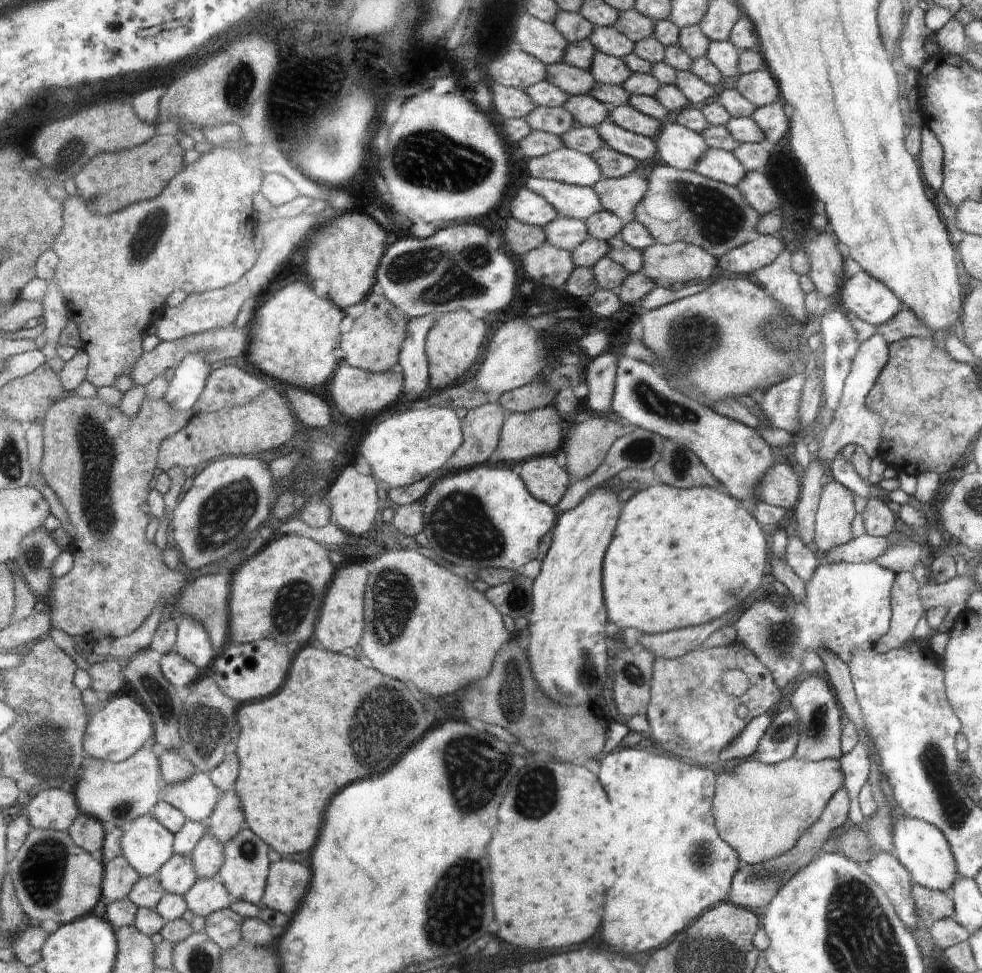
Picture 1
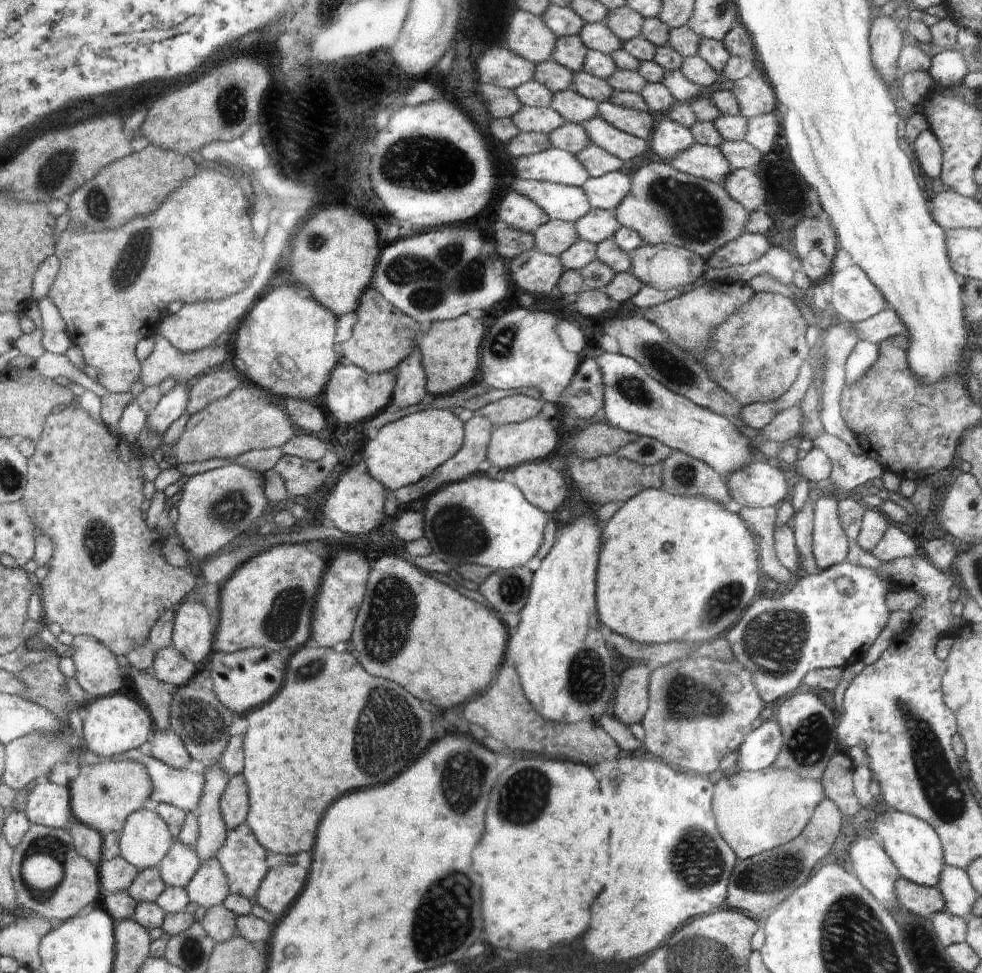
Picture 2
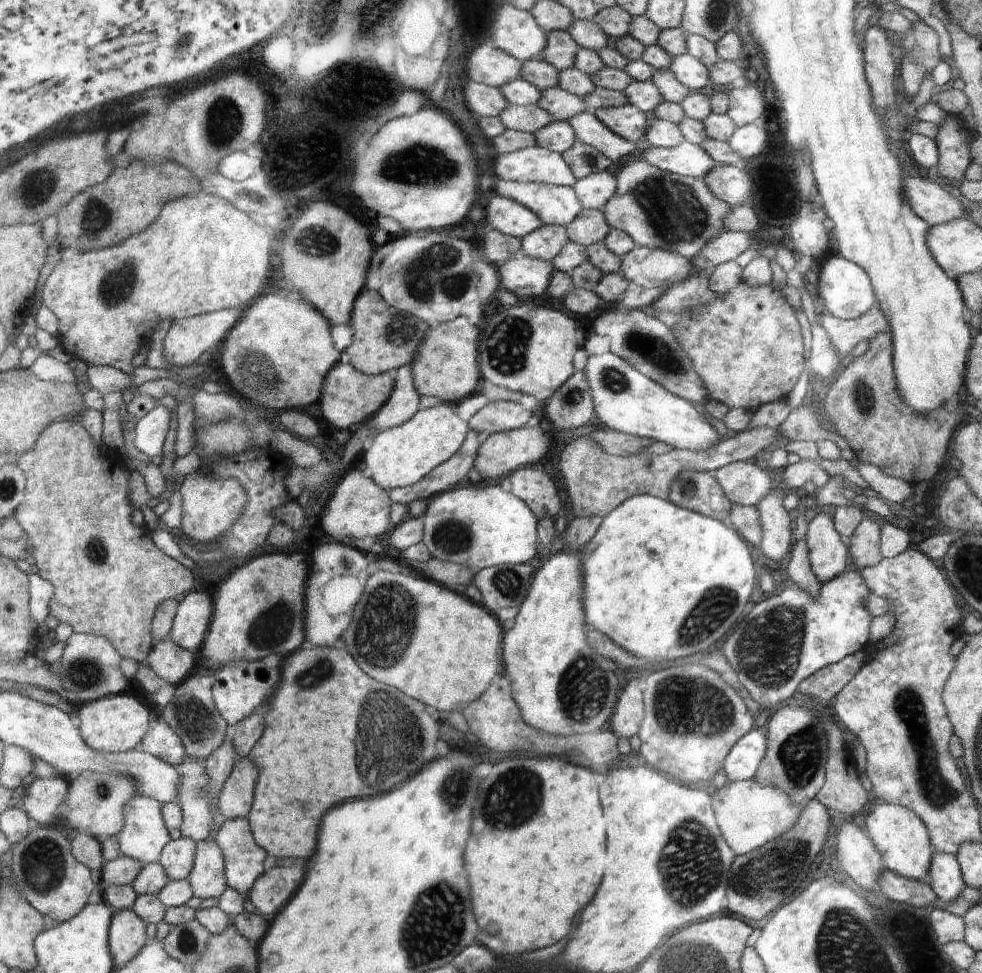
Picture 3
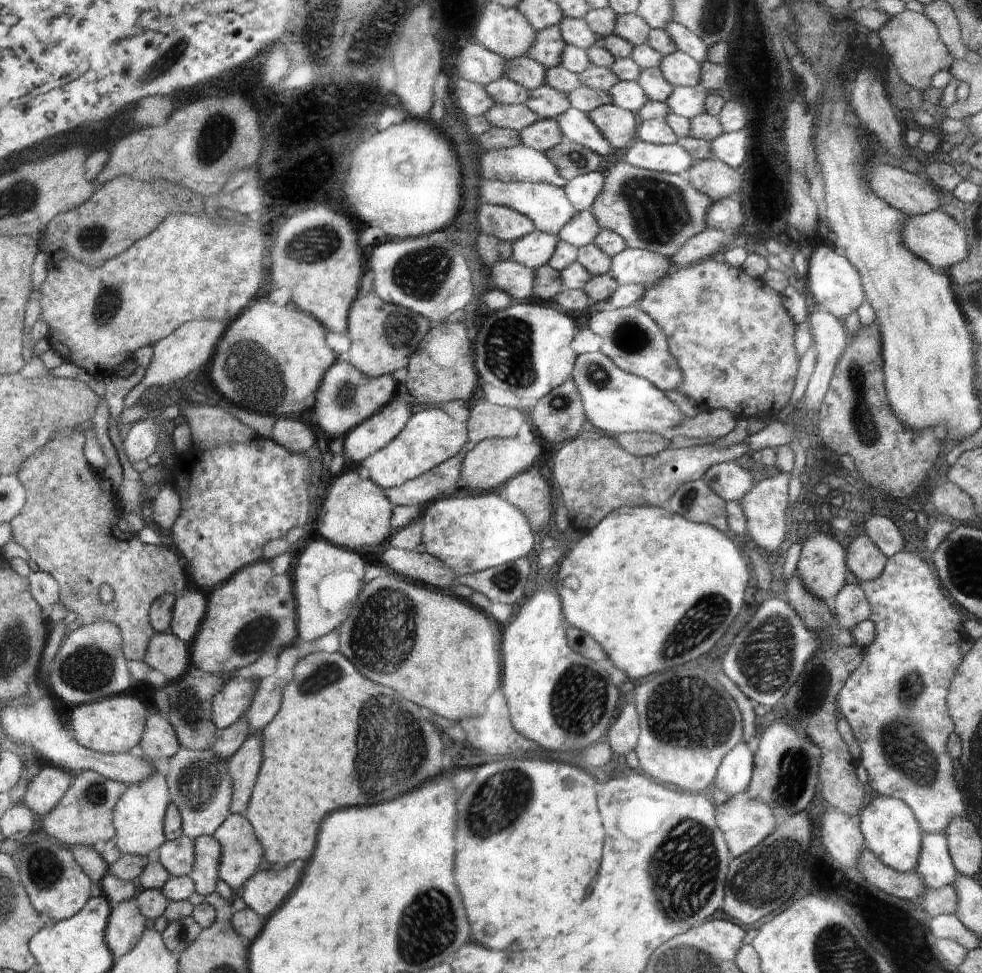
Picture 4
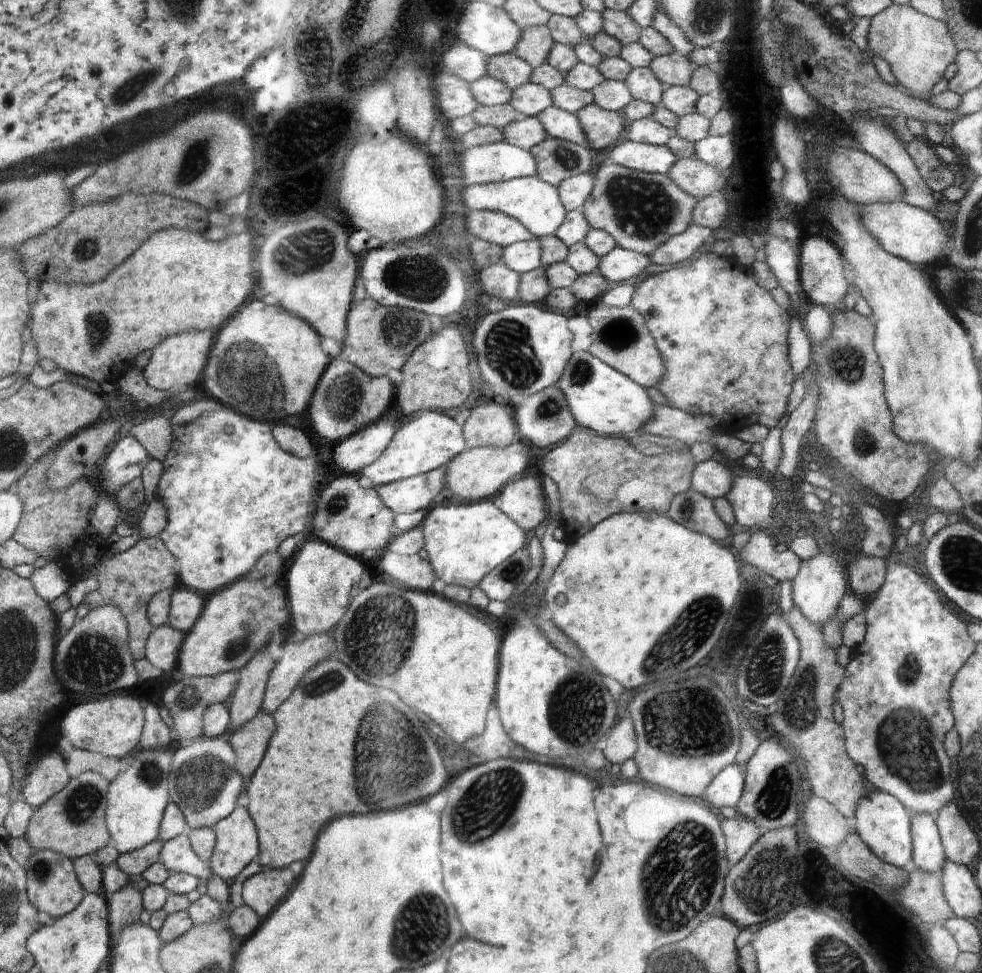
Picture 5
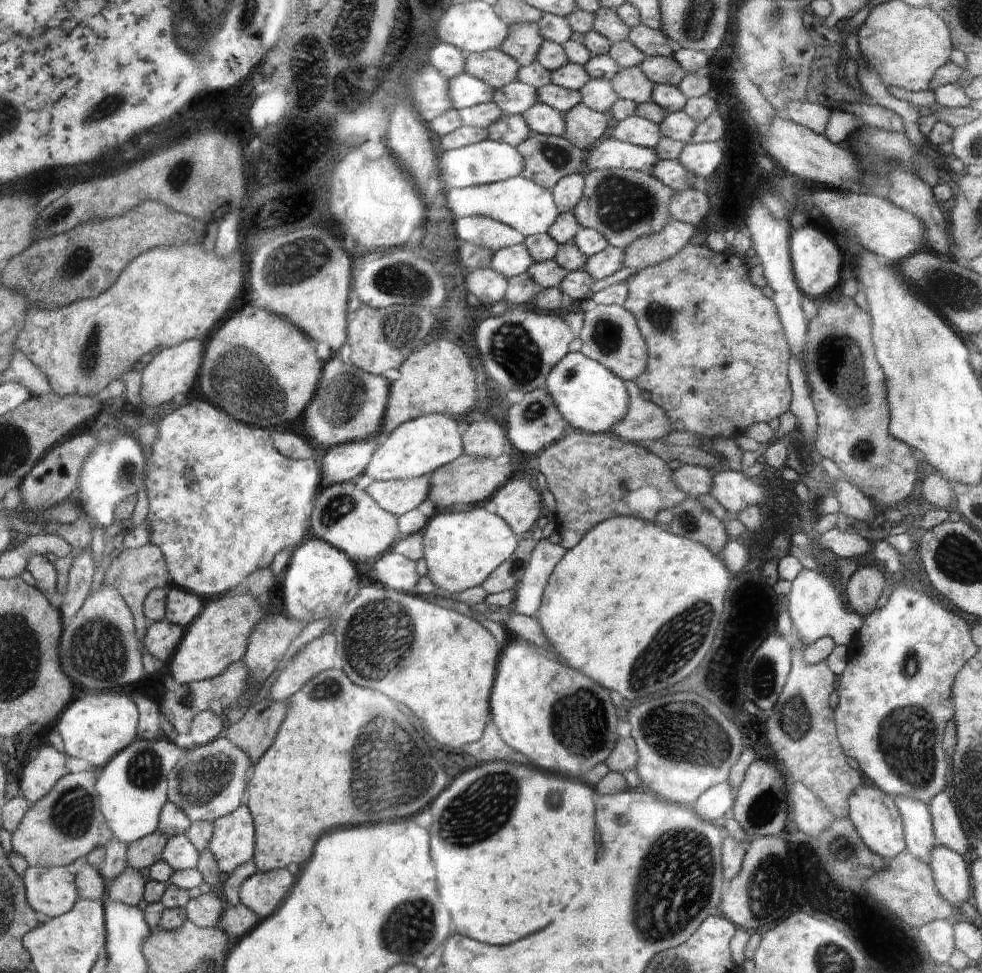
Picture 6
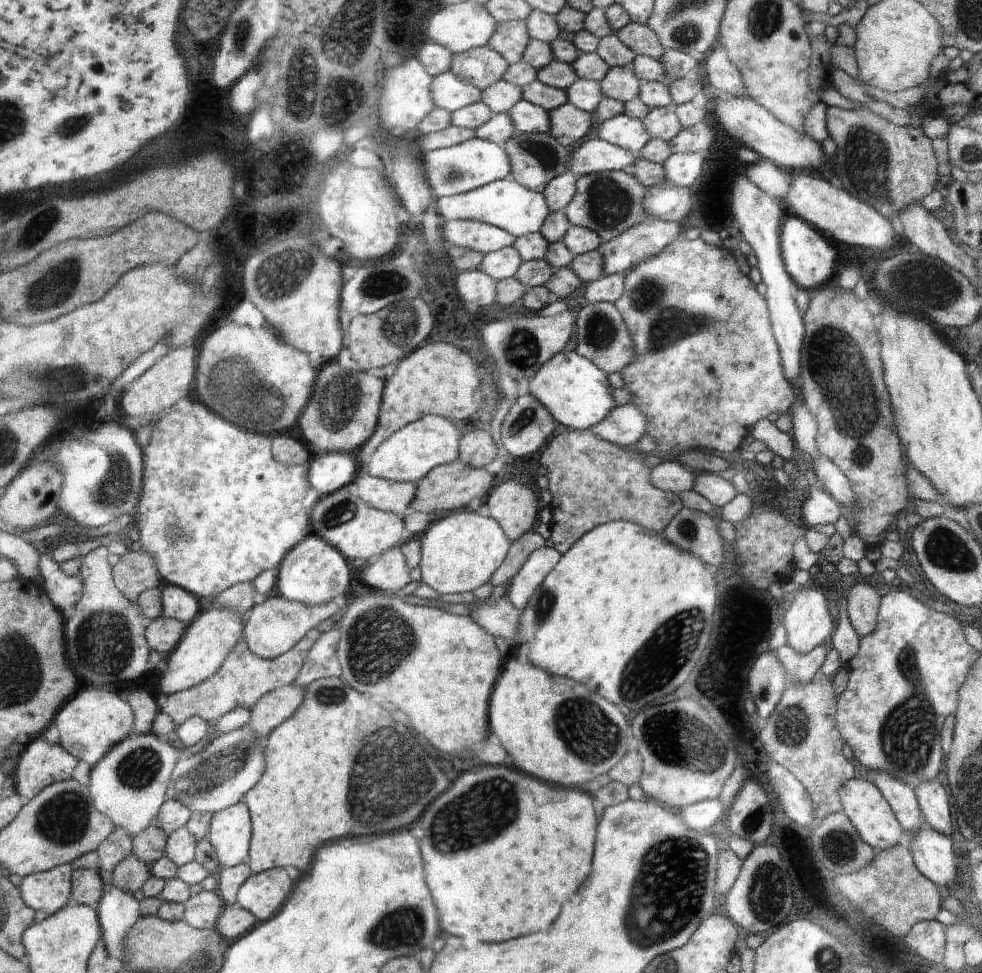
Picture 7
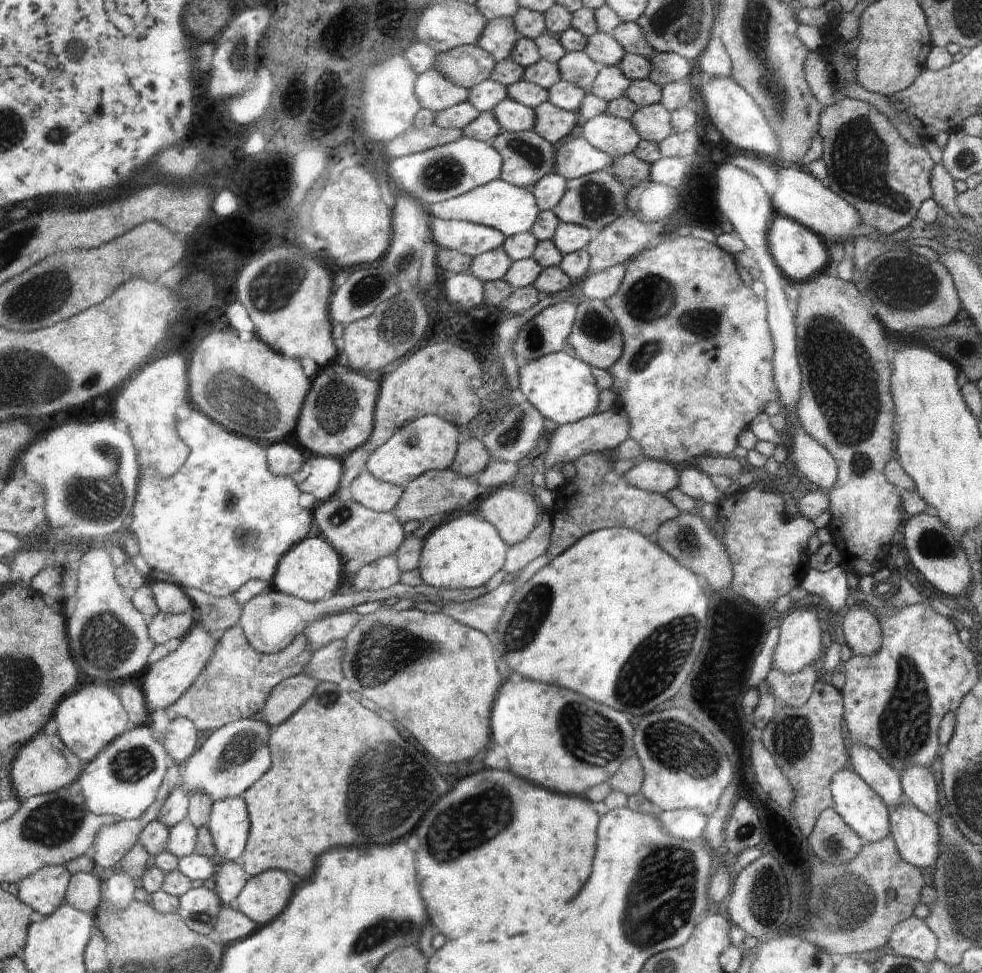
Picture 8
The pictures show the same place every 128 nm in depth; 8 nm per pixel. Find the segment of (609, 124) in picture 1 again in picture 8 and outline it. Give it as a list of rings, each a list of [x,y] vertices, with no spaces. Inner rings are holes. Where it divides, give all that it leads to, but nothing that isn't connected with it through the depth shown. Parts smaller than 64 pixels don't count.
[[[511,98],[501,100],[492,110],[502,131],[532,131],[535,110]]]

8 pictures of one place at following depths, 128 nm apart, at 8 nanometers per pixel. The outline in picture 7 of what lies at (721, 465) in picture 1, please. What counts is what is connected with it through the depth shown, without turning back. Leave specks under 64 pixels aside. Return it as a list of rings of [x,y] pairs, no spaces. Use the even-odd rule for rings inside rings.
[[[563,351],[552,357],[532,378],[530,394],[536,396],[551,411],[557,423],[569,426],[570,429],[589,429],[598,424],[614,408],[612,389],[608,375],[598,370],[595,363],[580,356],[574,351]]]

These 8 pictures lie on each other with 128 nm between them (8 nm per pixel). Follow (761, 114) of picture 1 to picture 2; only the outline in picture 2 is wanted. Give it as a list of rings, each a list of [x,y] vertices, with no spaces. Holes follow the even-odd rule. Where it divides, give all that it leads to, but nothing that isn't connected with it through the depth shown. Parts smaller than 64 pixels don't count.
[[[781,110],[749,118],[744,141],[750,146],[756,147],[761,154],[768,154],[772,148],[772,142],[778,133],[782,133],[780,128]]]

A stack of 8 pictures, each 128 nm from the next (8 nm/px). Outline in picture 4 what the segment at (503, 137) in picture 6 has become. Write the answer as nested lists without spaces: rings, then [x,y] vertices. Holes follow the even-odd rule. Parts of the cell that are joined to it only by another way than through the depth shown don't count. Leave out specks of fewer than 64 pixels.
[[[540,119],[519,130],[521,143],[528,148],[546,152],[562,140],[560,129],[554,119]]]

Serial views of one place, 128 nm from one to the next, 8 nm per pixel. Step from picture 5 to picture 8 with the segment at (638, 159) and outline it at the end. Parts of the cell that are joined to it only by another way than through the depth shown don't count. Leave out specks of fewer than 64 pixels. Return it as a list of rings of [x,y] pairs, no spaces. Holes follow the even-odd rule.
[[[579,136],[563,143],[556,150],[554,172],[565,179],[577,179],[608,168],[613,160],[609,154],[595,149]]]

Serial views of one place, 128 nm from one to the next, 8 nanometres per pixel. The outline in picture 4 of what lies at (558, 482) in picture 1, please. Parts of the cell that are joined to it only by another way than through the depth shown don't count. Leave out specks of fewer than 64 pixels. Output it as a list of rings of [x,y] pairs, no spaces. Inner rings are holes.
[[[524,471],[512,478],[501,493],[509,503],[519,507],[537,532],[546,530],[552,522],[552,492],[540,474]]]

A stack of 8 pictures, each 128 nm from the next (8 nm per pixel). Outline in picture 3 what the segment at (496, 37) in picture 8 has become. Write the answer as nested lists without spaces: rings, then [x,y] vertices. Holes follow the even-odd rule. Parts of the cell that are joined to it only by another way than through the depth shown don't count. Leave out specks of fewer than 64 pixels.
[[[555,30],[547,33],[547,46],[540,54],[540,58],[554,66],[557,71],[561,71],[573,66],[577,48],[576,42],[567,30]]]

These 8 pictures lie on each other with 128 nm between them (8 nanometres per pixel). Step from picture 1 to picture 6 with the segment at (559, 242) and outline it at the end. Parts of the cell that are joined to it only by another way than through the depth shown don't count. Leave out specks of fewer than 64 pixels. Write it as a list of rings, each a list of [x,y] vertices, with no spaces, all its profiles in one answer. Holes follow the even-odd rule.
[[[521,243],[496,251],[490,268],[510,279],[527,273],[532,264],[534,264],[534,260],[532,260],[528,248]]]

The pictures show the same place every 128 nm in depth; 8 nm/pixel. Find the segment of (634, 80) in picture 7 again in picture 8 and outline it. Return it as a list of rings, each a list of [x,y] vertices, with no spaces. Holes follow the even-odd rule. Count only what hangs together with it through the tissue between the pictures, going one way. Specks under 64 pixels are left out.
[[[618,65],[600,67],[589,92],[605,101],[611,101],[624,95],[630,83],[631,80],[624,76]]]

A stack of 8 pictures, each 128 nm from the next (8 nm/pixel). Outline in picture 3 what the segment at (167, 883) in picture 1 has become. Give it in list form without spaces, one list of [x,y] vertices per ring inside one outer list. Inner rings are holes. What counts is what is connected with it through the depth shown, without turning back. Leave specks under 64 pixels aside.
[[[190,837],[173,839],[164,849],[161,863],[167,868],[172,881],[186,880],[192,874],[199,843]]]

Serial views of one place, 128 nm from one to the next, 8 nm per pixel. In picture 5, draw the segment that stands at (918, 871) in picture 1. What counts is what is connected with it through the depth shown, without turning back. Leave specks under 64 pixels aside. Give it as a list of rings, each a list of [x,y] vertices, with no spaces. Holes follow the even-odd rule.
[[[873,789],[859,802],[853,821],[855,832],[875,856],[898,868],[910,866],[913,856],[913,838],[911,835],[911,812],[894,795]]]

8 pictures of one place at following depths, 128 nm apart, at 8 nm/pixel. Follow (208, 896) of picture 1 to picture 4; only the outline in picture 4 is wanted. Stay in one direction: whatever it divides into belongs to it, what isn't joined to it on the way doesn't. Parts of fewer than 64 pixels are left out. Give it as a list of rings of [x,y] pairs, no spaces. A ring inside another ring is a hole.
[[[212,835],[197,838],[197,861],[191,877],[196,881],[197,892],[208,896],[217,891],[221,878],[222,843]]]

